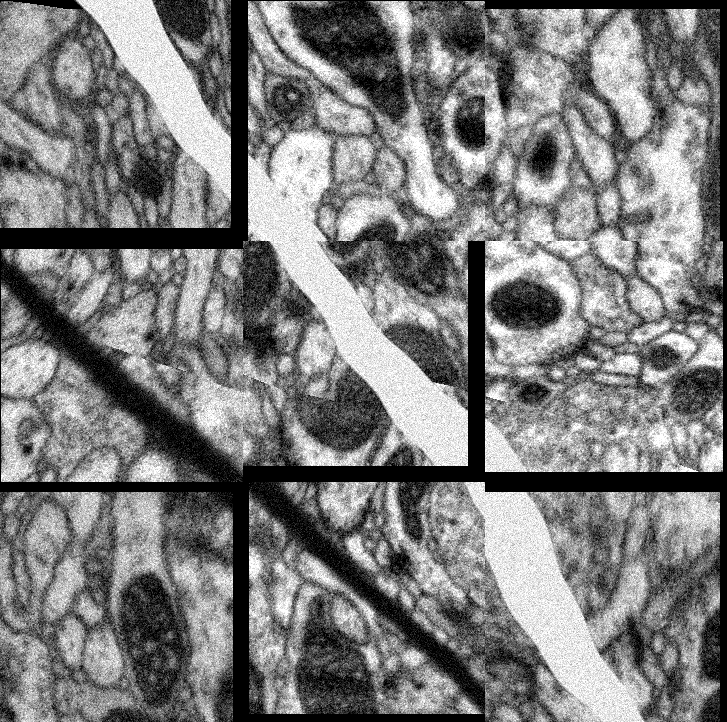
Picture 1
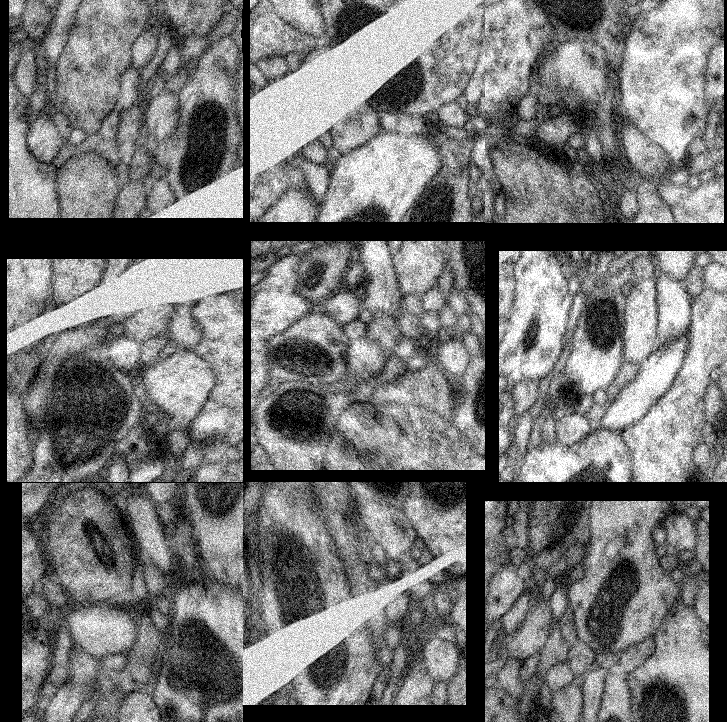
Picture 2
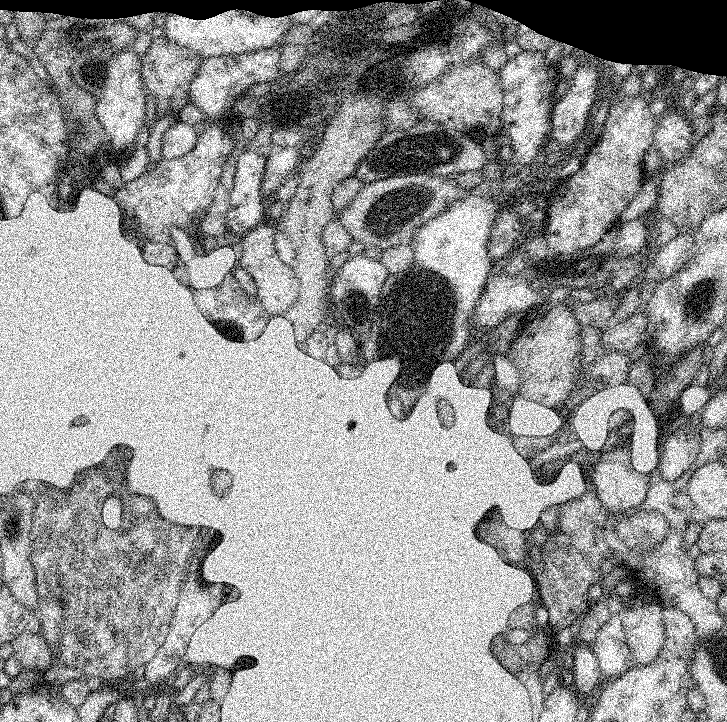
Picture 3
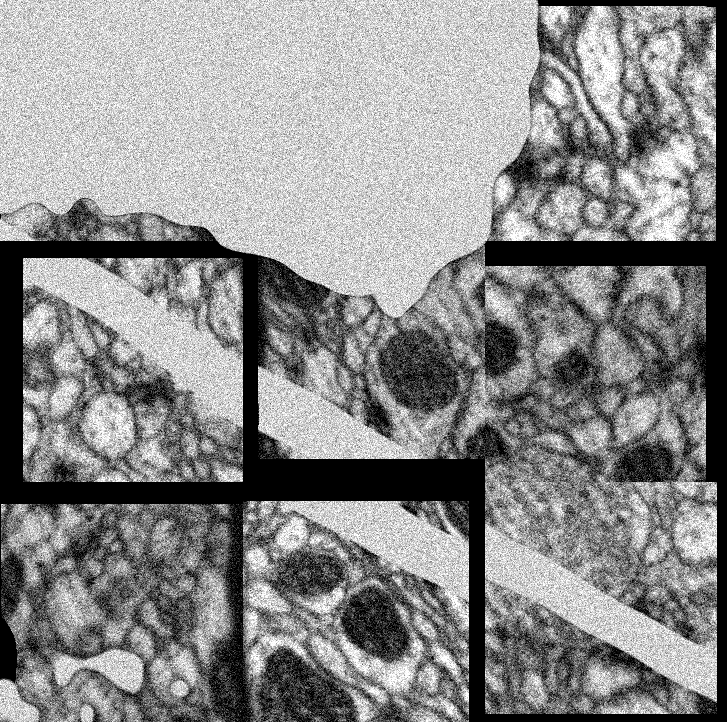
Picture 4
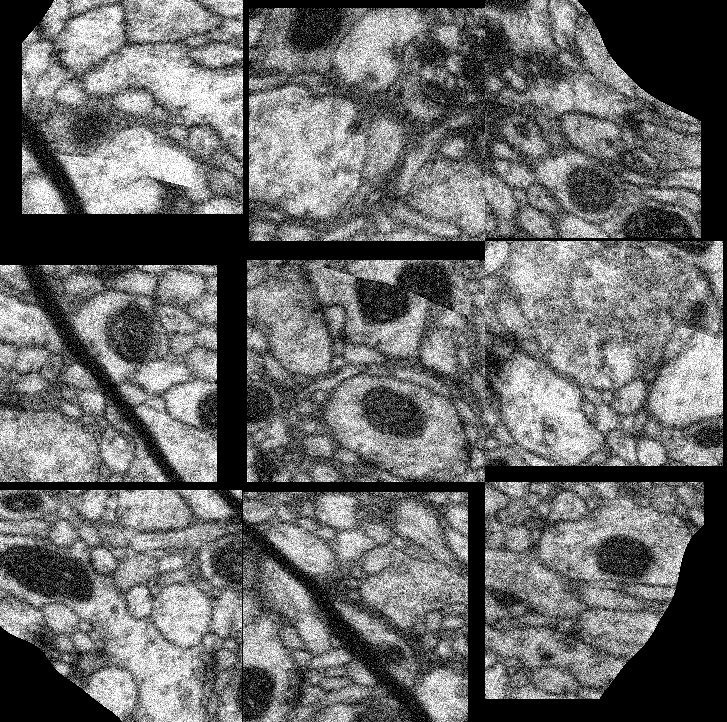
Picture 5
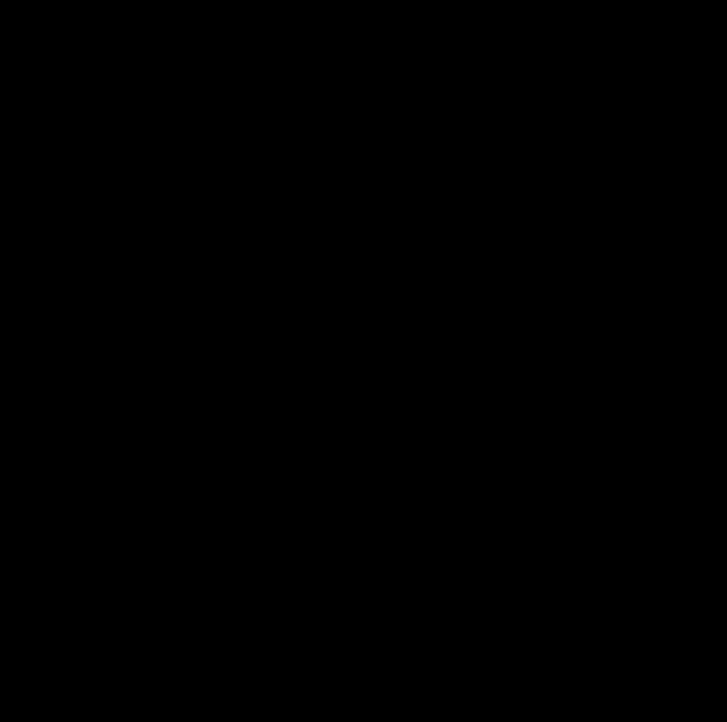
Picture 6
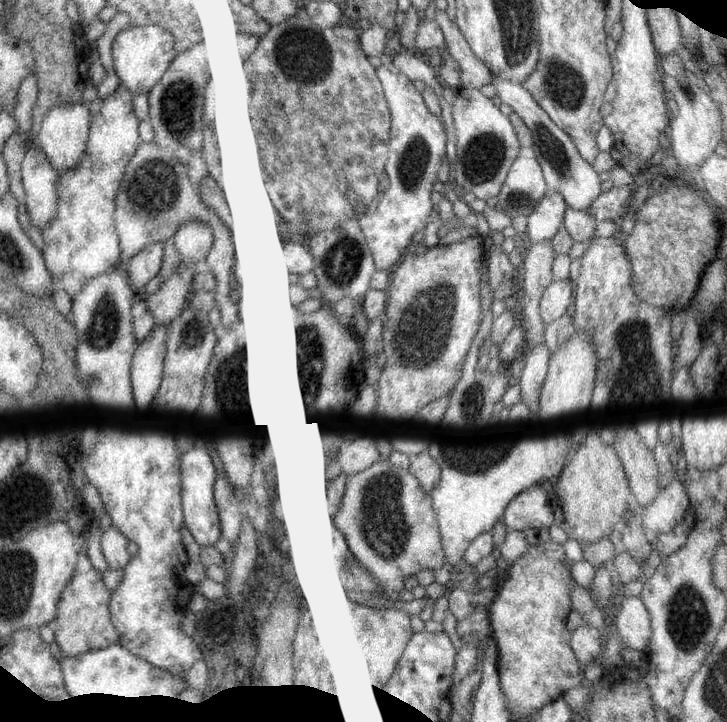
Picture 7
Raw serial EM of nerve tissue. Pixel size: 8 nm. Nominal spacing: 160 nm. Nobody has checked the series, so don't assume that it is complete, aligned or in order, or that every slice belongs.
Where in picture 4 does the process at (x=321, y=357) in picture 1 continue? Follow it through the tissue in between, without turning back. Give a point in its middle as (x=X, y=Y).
(x=358, y=303)

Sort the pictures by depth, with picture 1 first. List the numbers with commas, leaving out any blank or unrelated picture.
1, 4, 3, 7, 2, 5

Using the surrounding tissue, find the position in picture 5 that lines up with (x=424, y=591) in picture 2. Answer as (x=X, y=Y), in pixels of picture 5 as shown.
(x=299, y=465)

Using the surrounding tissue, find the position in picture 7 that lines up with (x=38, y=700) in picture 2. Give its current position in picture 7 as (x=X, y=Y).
(x=666, y=82)

